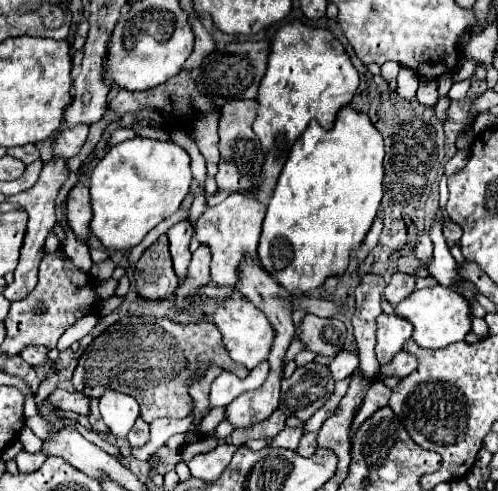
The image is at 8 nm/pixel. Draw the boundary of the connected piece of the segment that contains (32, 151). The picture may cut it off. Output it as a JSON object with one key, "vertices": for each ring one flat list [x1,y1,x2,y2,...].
{"vertices":[[34,144,20,146,20,148,10,148,10,150,8,150,8,154,10,154,10,156,14,156,14,158,20,158,24,164,30,164,30,162,34,162,34,160,38,160,38,158,40,158,40,154,38,154,38,150,36,150,36,146,34,146]]}

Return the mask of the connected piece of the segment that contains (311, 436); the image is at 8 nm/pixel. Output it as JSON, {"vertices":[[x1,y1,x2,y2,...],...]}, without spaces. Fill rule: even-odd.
{"vertices":[[308,432,308,434,302,436,300,446,298,446,296,452,302,454,302,456,312,456,314,450,316,450,316,432]]}

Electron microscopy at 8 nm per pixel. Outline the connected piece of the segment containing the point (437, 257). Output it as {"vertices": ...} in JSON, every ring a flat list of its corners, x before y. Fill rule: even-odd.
{"vertices":[[438,218,434,220,434,226,432,226,432,232,430,232,430,240,434,242,434,256,432,256,432,262,428,266,428,272,442,284,456,284,458,280,458,272,456,272,456,260,454,256,450,254,448,250,448,244,444,240,444,234,442,234,442,228,438,224]]}

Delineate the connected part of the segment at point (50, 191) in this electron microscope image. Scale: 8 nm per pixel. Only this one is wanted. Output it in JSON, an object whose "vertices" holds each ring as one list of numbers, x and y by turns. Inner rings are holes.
{"vertices":[[52,158,50,162,44,164,44,170,38,178,38,182,28,190,28,192,20,192,16,196,8,196,6,202,16,202,22,210,28,212,28,222,26,234,24,237,24,246,20,250,20,264,14,272,14,282,10,286,6,286,4,290,4,296,14,302,14,300,22,300,24,296,28,296,34,286,36,286,36,280,38,280,38,266,44,258,44,242,46,242,46,236,52,232,54,224,56,224,56,198,58,198,58,192,60,188,64,186,64,182,68,180,70,176,70,168,68,168,68,158]]}

